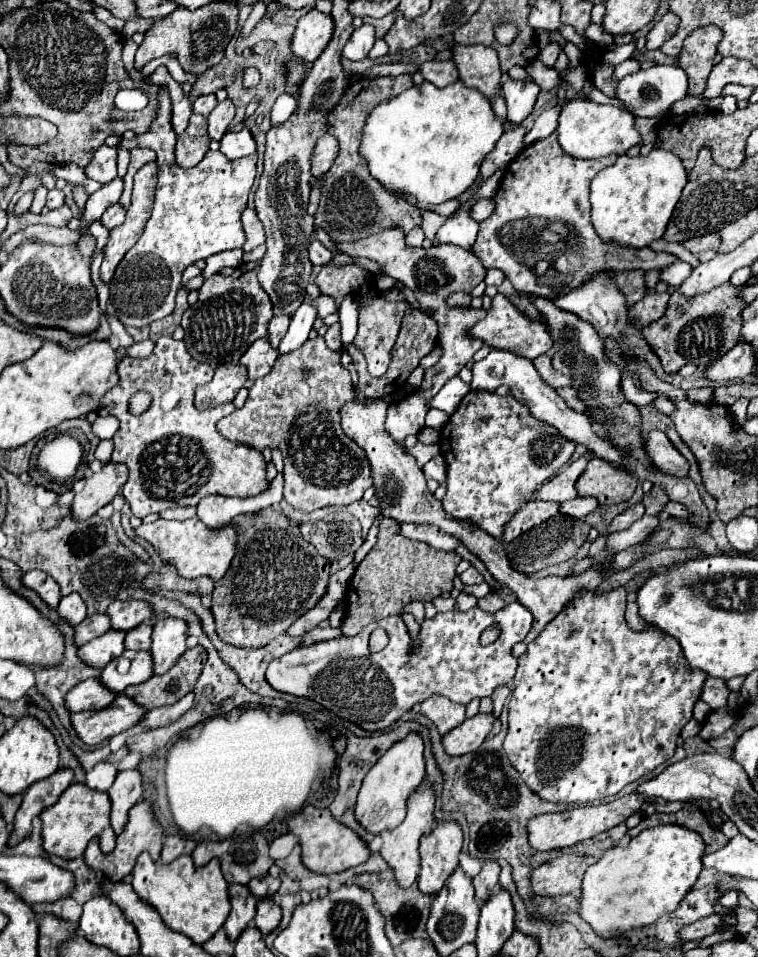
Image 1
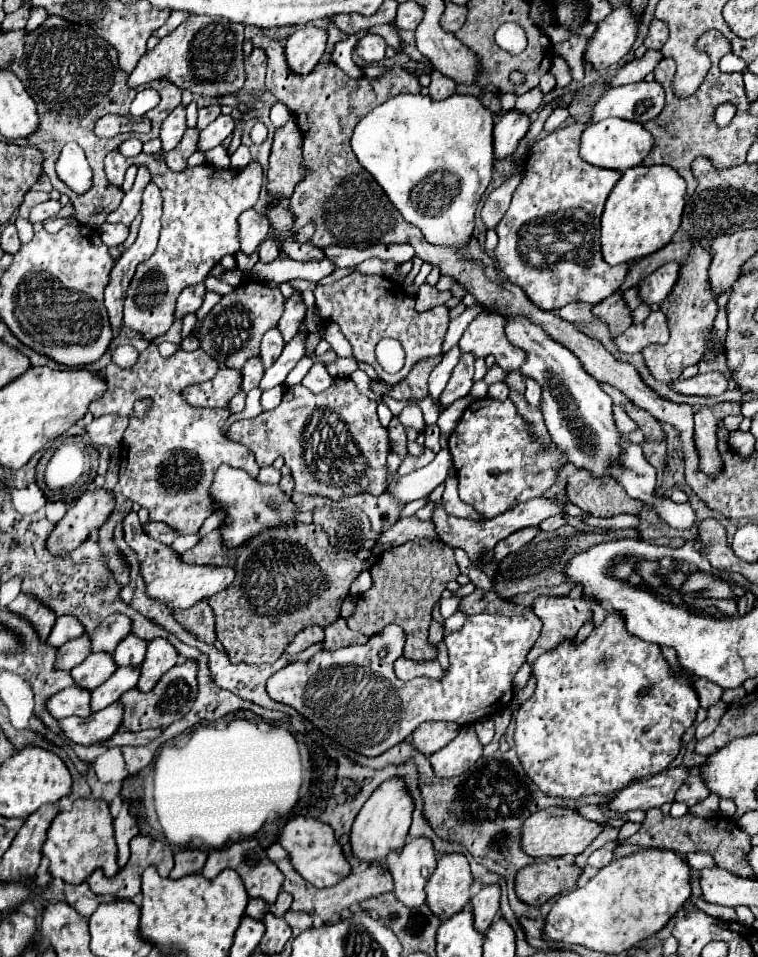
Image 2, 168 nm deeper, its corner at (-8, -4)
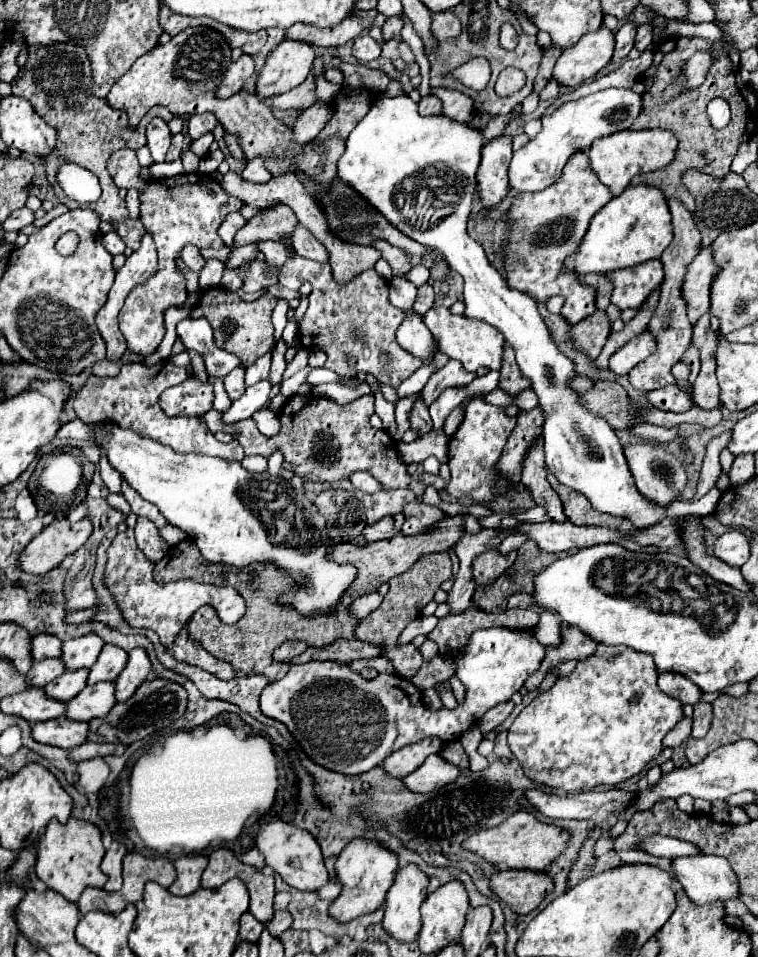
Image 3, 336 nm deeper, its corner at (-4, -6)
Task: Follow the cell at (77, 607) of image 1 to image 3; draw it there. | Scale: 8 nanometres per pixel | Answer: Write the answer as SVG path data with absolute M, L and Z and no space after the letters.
M36 635L34 643L32 643L32 655L34 661L46 659L46 657L60 657L62 655L62 639L58 639L56 635Z

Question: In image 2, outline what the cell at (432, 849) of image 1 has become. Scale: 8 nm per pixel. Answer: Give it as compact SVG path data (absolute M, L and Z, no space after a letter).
M460 853L444 855L426 883L426 903L438 919L446 921L470 903L470 885L472 873L466 857Z

